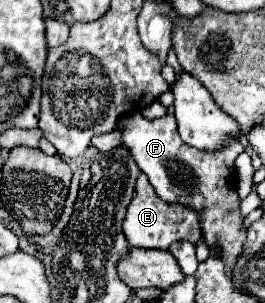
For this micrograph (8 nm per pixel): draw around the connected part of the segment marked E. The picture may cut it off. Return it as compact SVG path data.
M139 174L137 182L135 182L133 198L127 206L127 214L123 220L123 234L129 242L129 246L135 246L135 248L167 250L175 240L187 240L187 242L195 244L201 240L201 216L195 208L161 200L155 194L155 190L151 188L147 176Z

